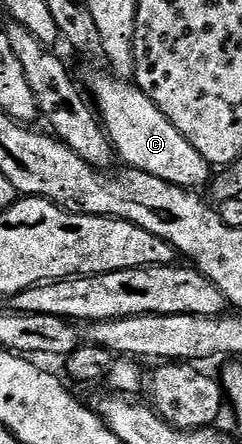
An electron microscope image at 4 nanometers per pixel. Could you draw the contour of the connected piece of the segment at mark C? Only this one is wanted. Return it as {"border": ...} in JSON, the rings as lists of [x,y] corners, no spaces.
{"border":[[[106,74],[95,77],[89,88],[97,99],[95,108],[109,141],[113,143],[114,153],[120,159],[122,156],[128,167],[155,174],[155,178],[163,178],[163,182],[190,190],[200,189],[200,184],[210,183],[211,166],[203,154],[199,154],[199,150],[195,150],[195,146],[191,146],[191,142],[187,142],[187,138],[183,138],[183,134],[179,134],[171,122],[167,122],[159,106],[155,106],[155,102],[151,102],[151,98],[147,98],[147,94],[143,94],[136,83]]]}

